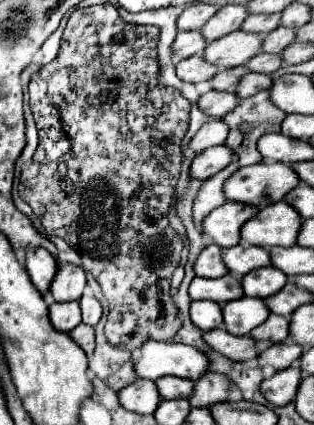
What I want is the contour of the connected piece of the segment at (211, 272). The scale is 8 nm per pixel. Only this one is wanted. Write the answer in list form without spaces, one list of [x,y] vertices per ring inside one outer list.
[[[209,245],[201,251],[197,263],[195,263],[195,273],[197,277],[205,277],[205,279],[215,279],[215,277],[223,277],[229,273],[229,269],[223,265],[223,257],[221,257],[223,249],[217,245]]]

